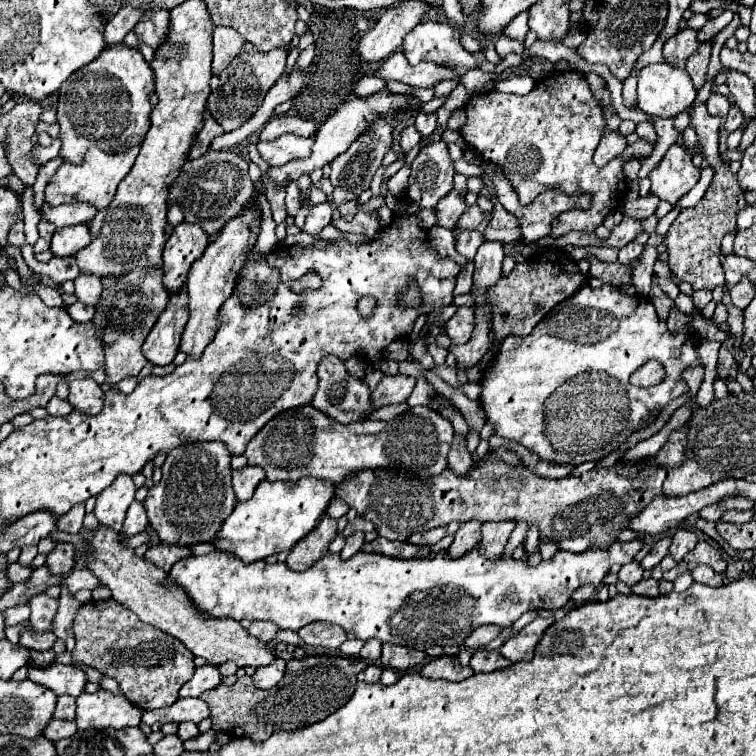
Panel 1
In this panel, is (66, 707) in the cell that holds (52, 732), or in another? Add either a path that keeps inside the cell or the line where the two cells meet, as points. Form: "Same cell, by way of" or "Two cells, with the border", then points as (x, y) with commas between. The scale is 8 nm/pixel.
Two cells, with the border (53, 717), (59, 718), (60, 720), (74, 721)

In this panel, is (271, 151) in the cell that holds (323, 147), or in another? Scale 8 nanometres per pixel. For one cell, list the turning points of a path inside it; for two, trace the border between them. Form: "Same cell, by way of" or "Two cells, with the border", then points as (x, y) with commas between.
Two cells, with the border (271, 167), (283, 166), (292, 160), (303, 160), (305, 157), (309, 157), (312, 146), (316, 141), (317, 132)

